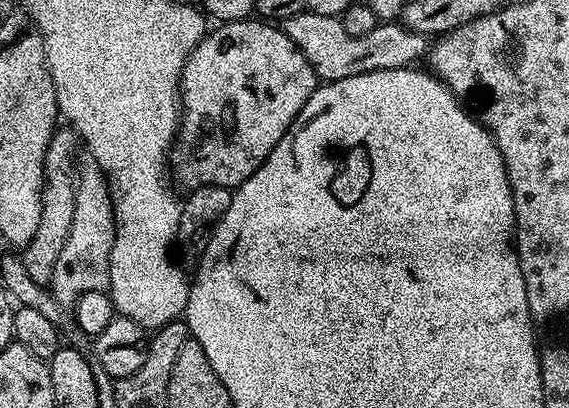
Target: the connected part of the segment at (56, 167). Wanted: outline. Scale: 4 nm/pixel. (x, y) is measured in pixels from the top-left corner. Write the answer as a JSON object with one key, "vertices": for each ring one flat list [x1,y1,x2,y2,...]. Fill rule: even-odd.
{"vertices":[[70,128,56,129,55,134,49,140,49,148,43,165,43,199,41,200,41,224,37,224,37,232,33,240,22,247,21,257,26,272,34,283,44,287,50,287,53,280,53,268,57,265,57,256,61,256,61,248,65,248,65,240,69,236,69,224,73,224,73,204,75,203,75,184,77,181,76,167,71,167,75,162,75,153,81,150,81,139,74,130]]}

